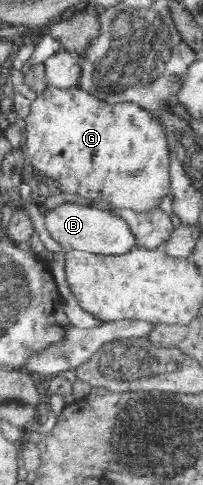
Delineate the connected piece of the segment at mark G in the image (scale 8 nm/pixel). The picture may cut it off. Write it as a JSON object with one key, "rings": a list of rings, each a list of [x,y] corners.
{"rings":[[[48,84],[46,90],[37,95],[36,100],[31,104],[30,114],[24,119],[26,124],[26,154],[28,159],[38,174],[42,174],[46,178],[52,178],[54,182],[58,182],[58,188],[62,192],[78,194],[80,196],[89,198],[90,200],[108,200],[109,206],[132,208],[136,211],[149,211],[155,209],[160,205],[160,200],[168,193],[170,193],[170,178],[169,178],[169,152],[167,147],[167,140],[163,133],[162,125],[158,124],[158,120],[154,119],[148,111],[143,111],[135,103],[129,101],[129,98],[122,98],[120,102],[113,102],[108,104],[103,100],[95,98],[89,92],[84,92],[77,87],[58,88],[54,85]]]}

